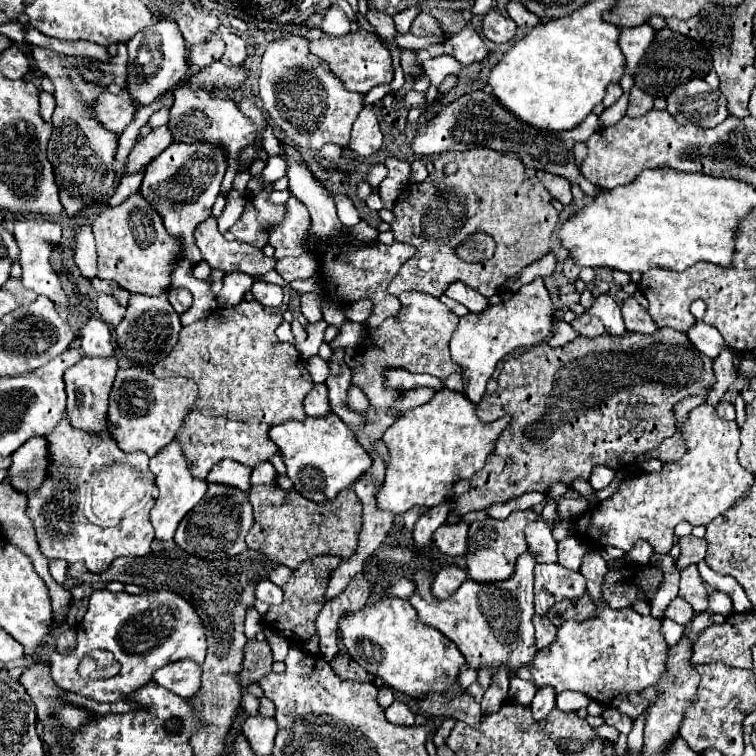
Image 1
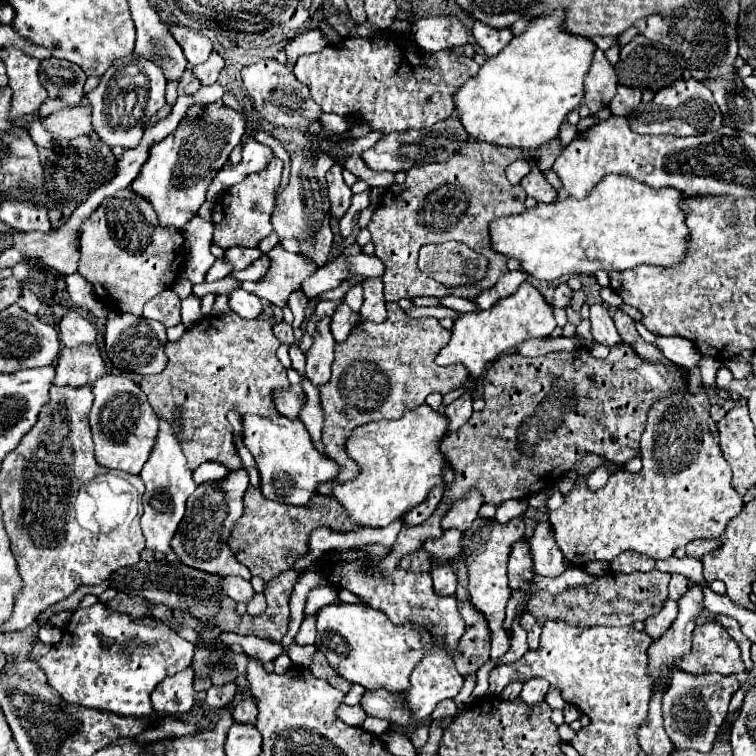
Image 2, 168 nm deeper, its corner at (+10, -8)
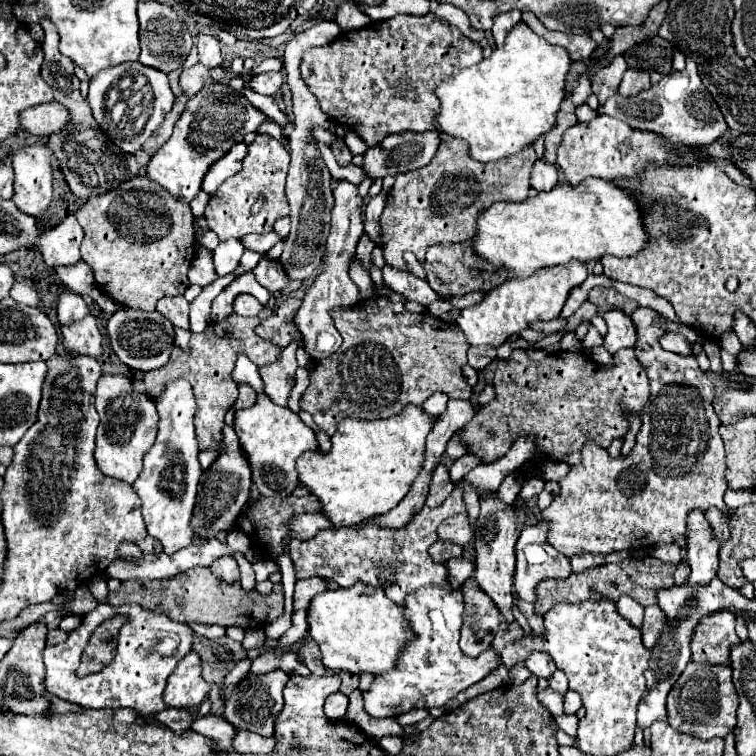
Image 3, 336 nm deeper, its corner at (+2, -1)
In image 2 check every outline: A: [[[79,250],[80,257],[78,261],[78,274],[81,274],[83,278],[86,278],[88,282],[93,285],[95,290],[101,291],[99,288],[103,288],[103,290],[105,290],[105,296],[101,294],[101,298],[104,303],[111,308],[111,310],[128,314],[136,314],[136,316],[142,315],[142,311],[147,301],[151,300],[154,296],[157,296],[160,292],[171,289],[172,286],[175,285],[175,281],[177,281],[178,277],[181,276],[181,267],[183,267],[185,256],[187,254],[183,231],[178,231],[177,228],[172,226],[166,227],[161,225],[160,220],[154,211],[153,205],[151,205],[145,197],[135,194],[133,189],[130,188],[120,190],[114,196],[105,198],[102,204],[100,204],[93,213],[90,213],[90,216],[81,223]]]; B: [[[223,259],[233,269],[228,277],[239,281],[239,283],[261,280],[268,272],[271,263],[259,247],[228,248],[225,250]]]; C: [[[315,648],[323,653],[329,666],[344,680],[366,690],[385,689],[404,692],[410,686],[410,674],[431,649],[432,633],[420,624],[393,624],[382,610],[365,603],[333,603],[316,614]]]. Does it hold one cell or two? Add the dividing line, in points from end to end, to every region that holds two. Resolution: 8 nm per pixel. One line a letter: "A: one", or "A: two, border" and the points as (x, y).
A: one
B: two, border (264, 255), (255, 259), (242, 270), (233, 270)
C: one

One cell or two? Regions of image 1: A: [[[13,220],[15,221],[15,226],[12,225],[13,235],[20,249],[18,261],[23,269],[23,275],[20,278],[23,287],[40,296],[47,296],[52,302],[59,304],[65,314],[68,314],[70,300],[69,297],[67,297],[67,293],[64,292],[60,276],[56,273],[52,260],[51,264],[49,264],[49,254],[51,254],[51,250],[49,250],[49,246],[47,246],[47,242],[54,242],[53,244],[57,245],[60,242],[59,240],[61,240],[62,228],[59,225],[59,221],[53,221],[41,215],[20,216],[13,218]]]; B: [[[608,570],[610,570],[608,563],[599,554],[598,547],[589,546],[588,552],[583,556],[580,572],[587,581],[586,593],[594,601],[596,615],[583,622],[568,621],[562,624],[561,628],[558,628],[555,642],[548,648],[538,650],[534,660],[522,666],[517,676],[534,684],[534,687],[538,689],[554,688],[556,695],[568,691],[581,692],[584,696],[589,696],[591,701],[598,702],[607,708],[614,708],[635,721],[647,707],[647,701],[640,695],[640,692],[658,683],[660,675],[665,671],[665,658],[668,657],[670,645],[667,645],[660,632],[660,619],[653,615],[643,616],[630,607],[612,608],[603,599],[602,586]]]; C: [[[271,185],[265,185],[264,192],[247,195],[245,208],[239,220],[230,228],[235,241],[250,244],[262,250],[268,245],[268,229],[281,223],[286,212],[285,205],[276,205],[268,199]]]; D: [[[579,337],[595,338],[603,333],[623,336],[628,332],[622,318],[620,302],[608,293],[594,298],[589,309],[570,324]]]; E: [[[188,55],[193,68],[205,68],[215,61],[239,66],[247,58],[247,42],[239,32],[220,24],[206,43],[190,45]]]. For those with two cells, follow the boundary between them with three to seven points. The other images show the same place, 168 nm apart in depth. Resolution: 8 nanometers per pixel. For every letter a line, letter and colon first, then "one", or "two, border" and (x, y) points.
A: one
B: one
C: one
D: two, border (585, 313), (594, 315), (602, 324), (605, 332)
E: two, border (212, 37), (217, 37), (223, 43), (223, 50), (219, 56), (220, 60)

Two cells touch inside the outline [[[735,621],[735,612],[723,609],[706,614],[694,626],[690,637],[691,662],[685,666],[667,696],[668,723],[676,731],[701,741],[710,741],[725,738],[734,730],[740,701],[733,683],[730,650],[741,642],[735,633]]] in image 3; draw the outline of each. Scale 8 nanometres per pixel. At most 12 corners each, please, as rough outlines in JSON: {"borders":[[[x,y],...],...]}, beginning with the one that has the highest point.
{"borders":[[[735,612],[701,617],[691,661],[731,666],[741,642]],[[691,661],[669,690],[668,723],[701,741],[735,728],[730,665]]]}

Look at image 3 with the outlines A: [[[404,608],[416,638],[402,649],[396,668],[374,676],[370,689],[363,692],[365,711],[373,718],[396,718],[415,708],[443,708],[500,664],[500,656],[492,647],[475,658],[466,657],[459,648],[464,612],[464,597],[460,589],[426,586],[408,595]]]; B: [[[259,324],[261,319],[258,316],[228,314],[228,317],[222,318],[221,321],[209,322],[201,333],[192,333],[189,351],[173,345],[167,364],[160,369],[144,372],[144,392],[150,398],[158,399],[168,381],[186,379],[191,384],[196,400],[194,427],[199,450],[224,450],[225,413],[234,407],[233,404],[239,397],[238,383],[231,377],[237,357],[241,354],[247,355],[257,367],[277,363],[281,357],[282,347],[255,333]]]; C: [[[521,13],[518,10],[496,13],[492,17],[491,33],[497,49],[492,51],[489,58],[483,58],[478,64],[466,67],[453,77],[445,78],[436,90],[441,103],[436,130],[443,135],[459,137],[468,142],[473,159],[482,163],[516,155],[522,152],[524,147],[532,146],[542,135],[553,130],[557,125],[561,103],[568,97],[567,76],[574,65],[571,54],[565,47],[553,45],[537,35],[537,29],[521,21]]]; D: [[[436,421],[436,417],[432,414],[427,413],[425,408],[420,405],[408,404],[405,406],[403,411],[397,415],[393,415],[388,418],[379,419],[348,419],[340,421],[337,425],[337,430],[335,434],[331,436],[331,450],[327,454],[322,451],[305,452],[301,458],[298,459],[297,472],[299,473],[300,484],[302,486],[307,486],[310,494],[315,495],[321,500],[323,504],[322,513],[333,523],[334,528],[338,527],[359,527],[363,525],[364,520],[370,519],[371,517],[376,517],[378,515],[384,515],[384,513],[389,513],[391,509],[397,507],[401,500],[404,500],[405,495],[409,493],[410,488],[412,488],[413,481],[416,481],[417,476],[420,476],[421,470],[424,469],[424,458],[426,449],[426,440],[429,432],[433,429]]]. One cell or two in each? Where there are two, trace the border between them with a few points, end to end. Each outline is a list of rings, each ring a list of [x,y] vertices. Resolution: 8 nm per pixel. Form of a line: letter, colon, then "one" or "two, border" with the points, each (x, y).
A: one
B: one
C: two, border (521, 21), (506, 34), (503, 43), (497, 48)
D: one

